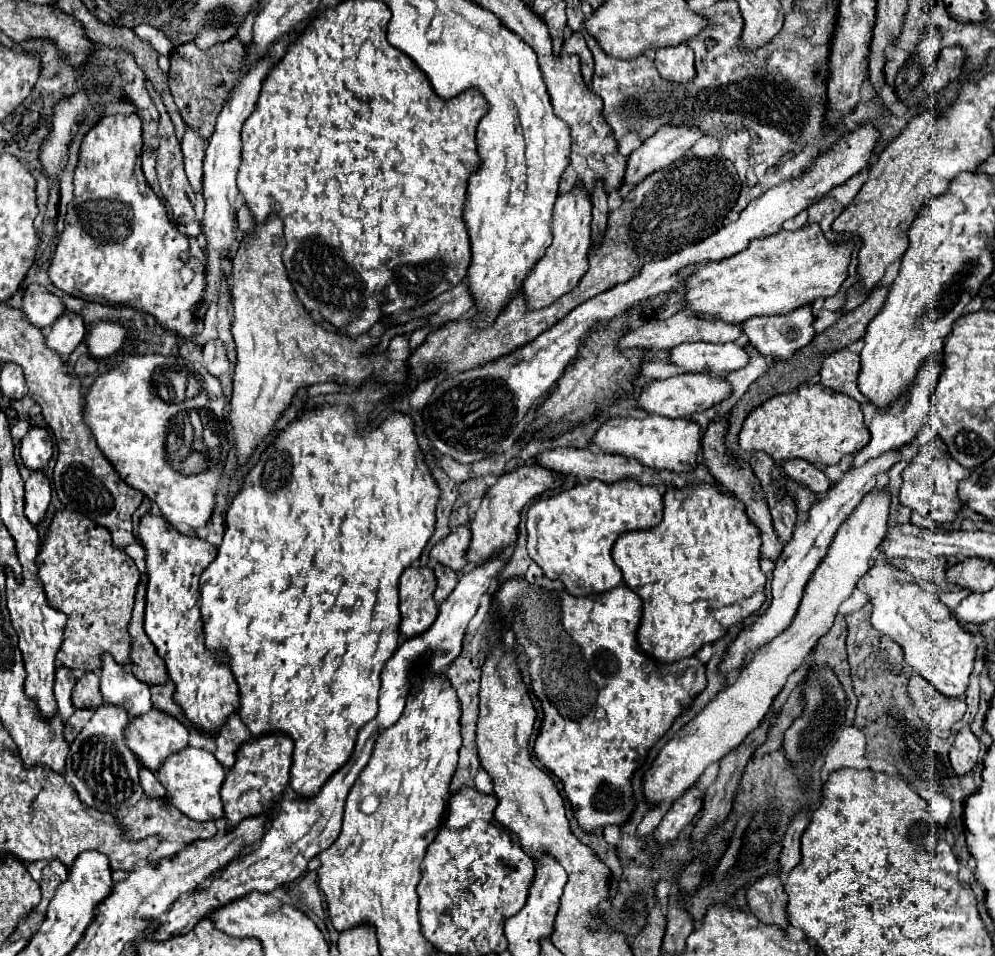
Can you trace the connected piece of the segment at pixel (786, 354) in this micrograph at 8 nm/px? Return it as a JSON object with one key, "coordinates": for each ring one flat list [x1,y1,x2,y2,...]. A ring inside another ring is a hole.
{"coordinates":[[804,306,788,316,758,316,746,320,744,334,760,354,786,360,814,338,812,322,812,308]]}

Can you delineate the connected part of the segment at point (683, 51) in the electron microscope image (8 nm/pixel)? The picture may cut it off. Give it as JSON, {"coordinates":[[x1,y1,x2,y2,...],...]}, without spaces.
{"coordinates":[[686,44,656,50,654,64,660,76,674,84,688,84,688,80,692,80,696,74,694,72,694,52]]}

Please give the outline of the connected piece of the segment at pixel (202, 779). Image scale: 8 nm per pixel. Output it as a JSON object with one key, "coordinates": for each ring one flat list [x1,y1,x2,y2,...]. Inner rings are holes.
{"coordinates":[[182,748,176,752,176,756,168,756,164,760,164,766,154,772,154,776,160,780,160,784,168,790,170,802,184,812,188,818,206,822,206,820,218,820,224,816,222,800,220,800,220,786,224,782,224,768,216,760,214,754,200,750,200,748]]}

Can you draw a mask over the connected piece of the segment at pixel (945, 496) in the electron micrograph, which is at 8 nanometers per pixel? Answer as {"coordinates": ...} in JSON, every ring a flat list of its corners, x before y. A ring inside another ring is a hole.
{"coordinates":[[934,438,934,442,920,448,916,458,904,468,902,472,902,488,898,494,898,500,902,506,908,506,910,510,922,514,924,518,930,518,936,524,954,522,960,508,964,506,958,498,958,484,970,476,970,470,960,466,954,458,950,458,946,444,940,438]]}

